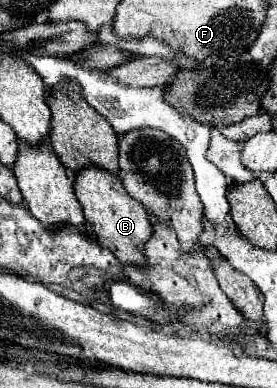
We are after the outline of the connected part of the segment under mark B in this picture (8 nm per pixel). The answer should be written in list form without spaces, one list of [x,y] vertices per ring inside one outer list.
[[[88,166],[76,174],[74,192],[76,192],[78,202],[82,204],[84,218],[90,232],[104,246],[108,246],[116,256],[120,256],[120,262],[144,266],[142,248],[144,248],[144,242],[152,236],[150,220],[148,220],[146,208],[124,190],[120,178],[104,168]]]

